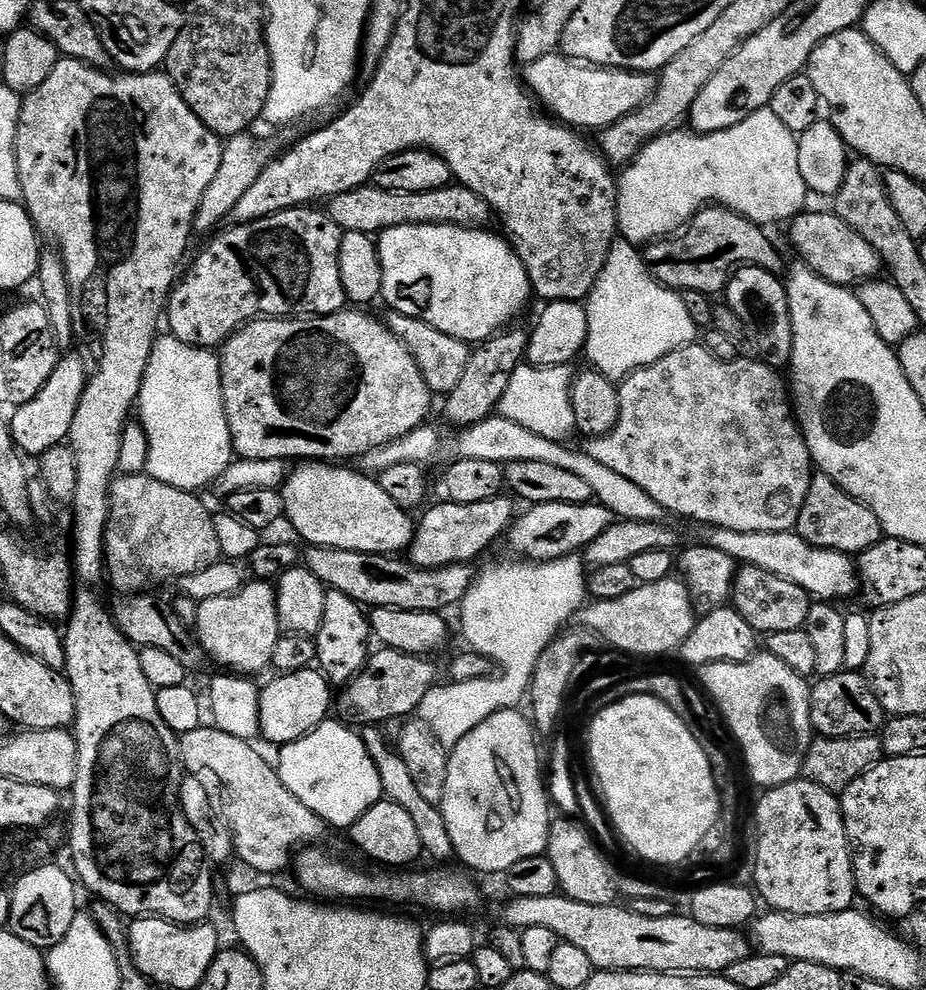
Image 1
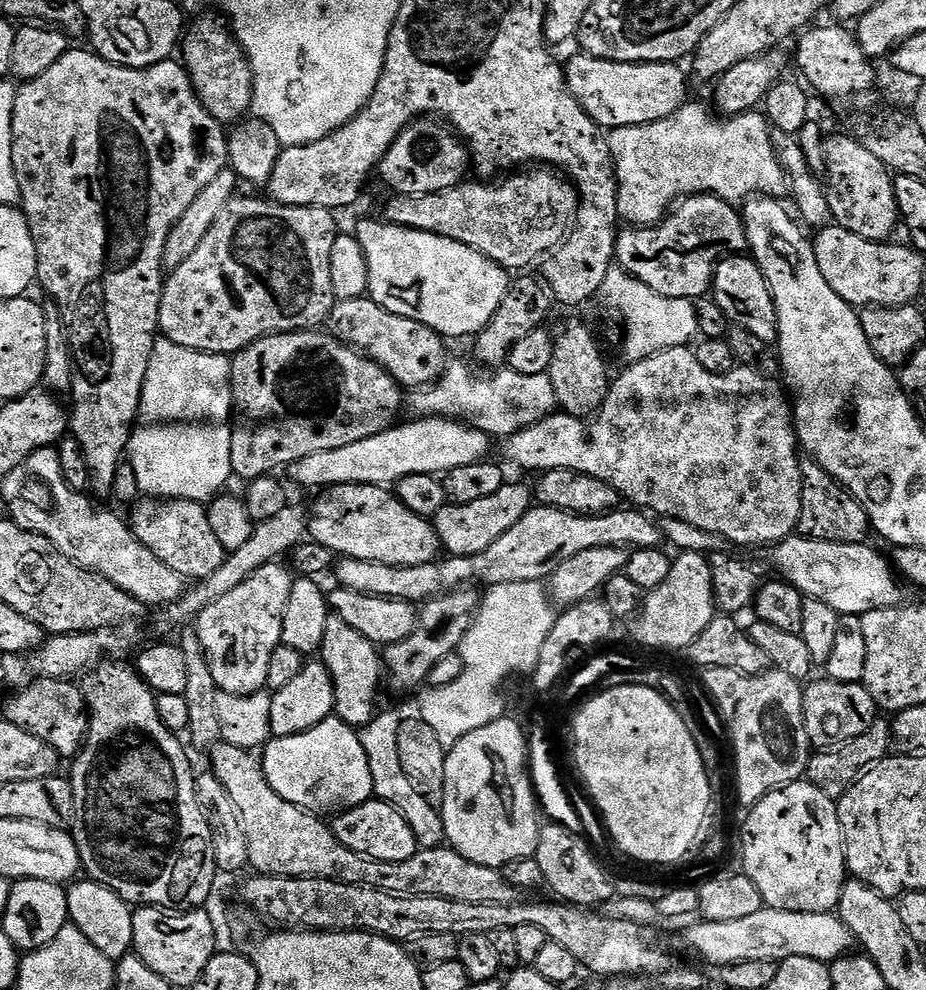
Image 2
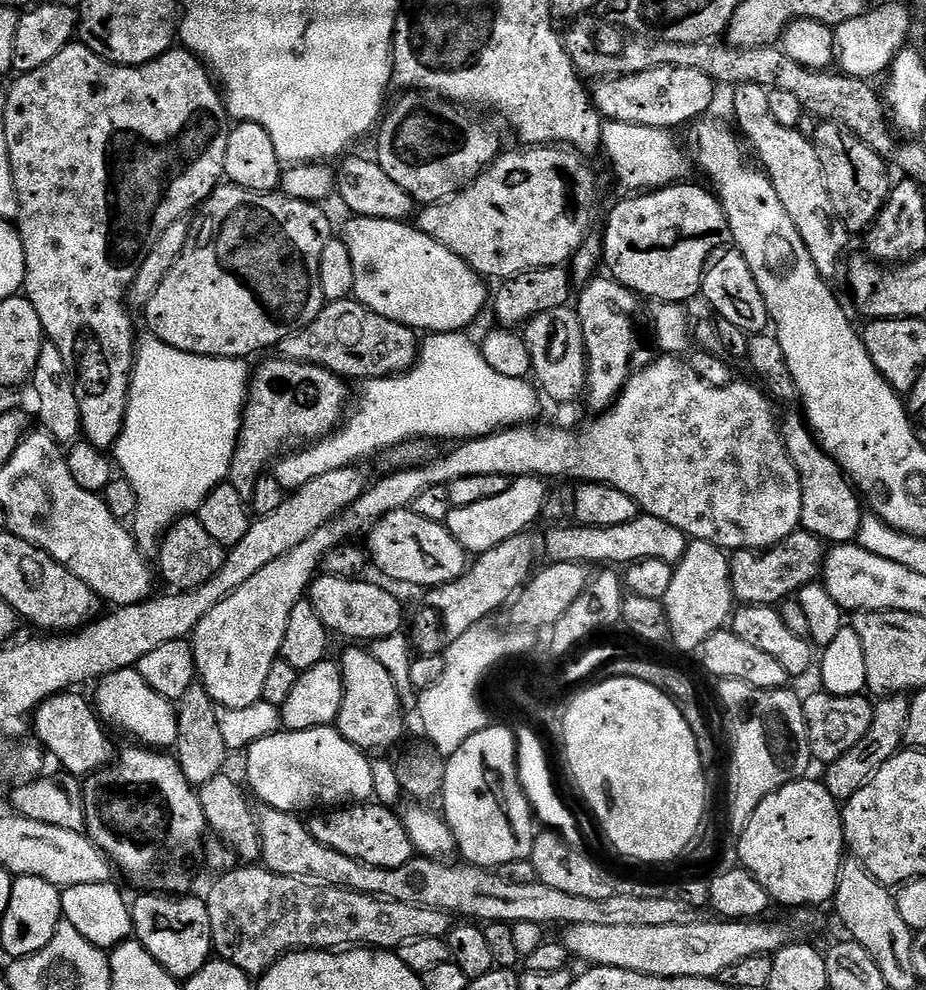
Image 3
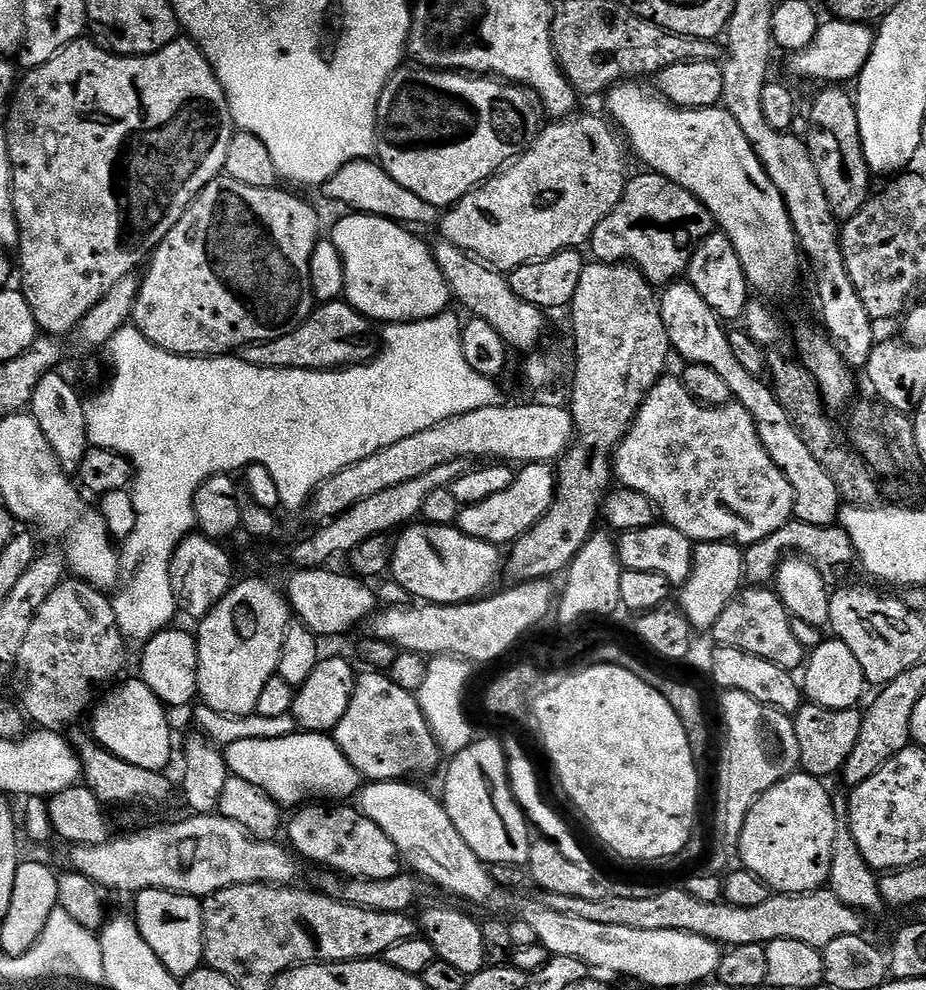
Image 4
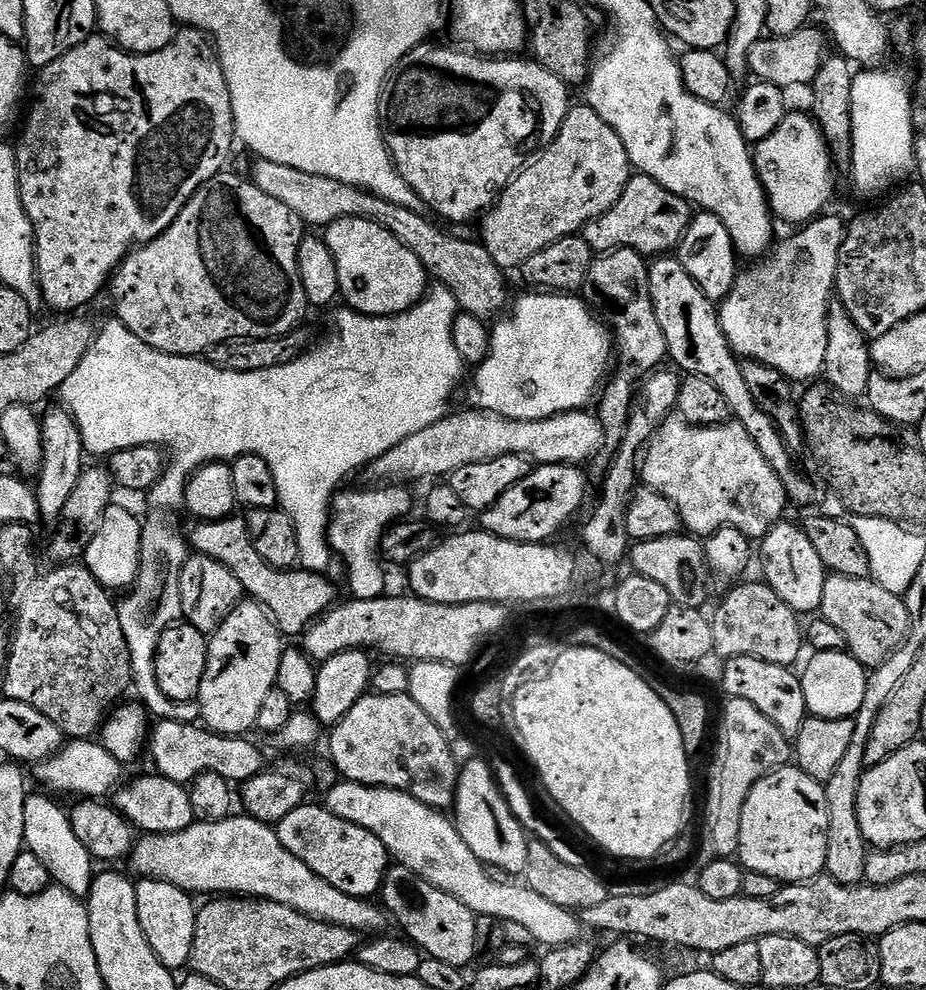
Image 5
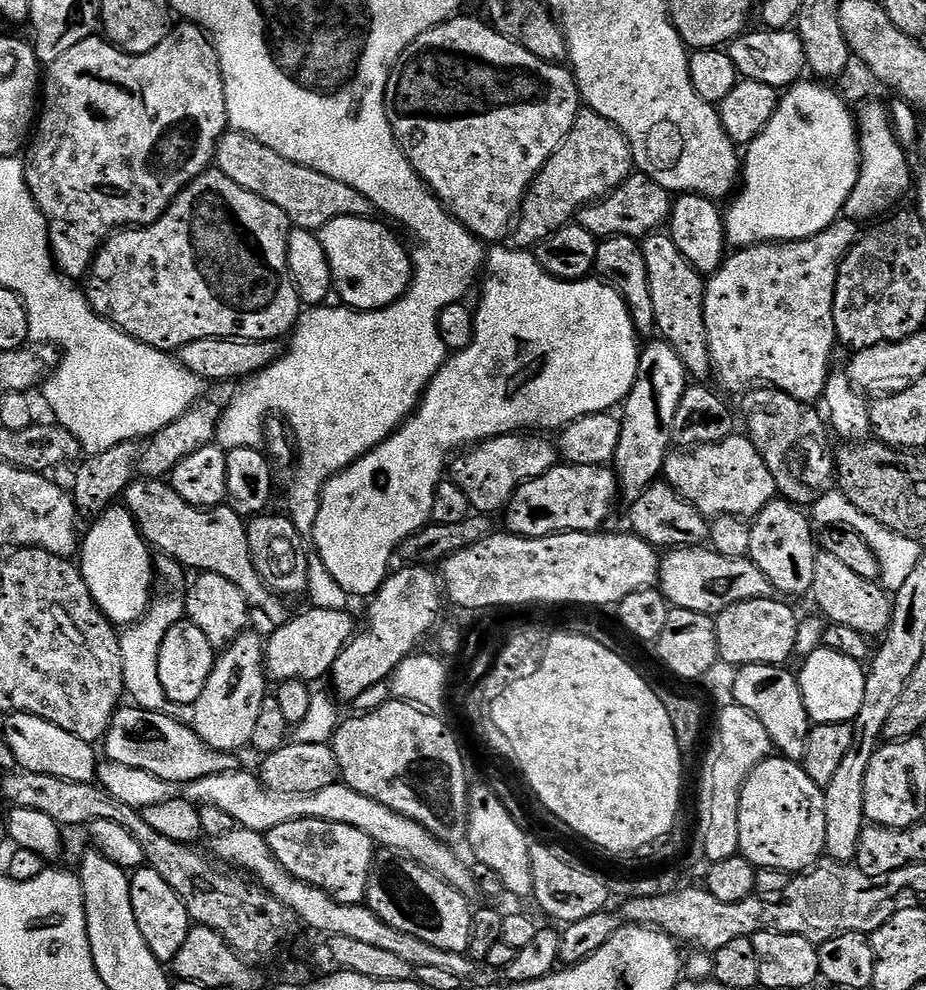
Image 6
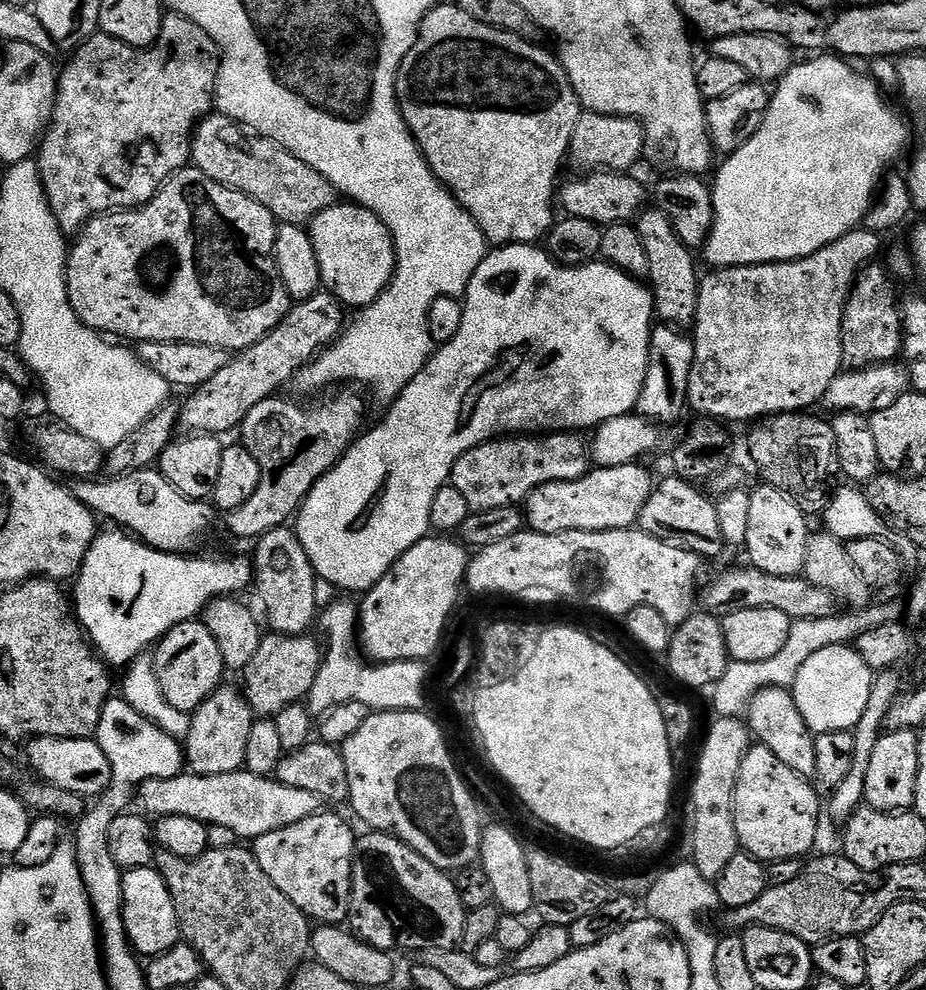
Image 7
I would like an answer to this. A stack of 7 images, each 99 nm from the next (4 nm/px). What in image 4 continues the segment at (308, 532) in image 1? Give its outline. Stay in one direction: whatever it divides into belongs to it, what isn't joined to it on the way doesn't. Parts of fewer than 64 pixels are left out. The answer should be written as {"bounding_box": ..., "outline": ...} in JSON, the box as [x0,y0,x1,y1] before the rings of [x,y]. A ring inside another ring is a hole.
{"bounding_box":[390,522,502,604],"outline":[[[413,522],[407,525],[394,540],[390,576],[396,579],[396,584],[402,591],[417,596],[415,599],[420,602],[467,604],[470,600],[481,599],[493,587],[491,584],[499,578],[500,572],[502,576],[501,549],[495,544],[487,544],[478,538],[470,538],[455,526]]]}

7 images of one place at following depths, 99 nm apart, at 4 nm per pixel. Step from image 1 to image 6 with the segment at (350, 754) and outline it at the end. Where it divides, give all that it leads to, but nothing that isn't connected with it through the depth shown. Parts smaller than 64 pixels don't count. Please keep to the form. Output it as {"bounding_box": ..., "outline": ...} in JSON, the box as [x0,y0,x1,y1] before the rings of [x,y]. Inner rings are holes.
{"bounding_box":[102,706,238,786],"outline":[[[121,706],[116,709],[102,747],[108,751],[106,756],[109,760],[122,766],[153,772],[154,775],[163,776],[165,780],[181,786],[198,778],[235,772],[238,768],[237,757],[233,753],[216,752],[206,746],[206,742],[198,738],[191,726],[174,718],[166,718],[166,714],[158,714],[155,710],[135,706]]]}

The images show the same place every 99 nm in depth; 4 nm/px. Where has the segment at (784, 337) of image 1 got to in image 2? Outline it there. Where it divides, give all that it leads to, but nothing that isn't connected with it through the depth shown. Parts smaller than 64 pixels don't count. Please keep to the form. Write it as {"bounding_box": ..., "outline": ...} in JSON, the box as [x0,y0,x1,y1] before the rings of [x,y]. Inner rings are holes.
{"bounding_box":[710,255,778,346],"outline":[[[751,255],[725,256],[716,265],[716,272],[712,275],[710,295],[718,302],[718,306],[722,306],[726,318],[735,327],[750,330],[754,338],[758,338],[766,345],[772,346],[777,343],[778,322],[776,321],[774,298],[770,294],[770,286],[762,270],[756,265]]]}

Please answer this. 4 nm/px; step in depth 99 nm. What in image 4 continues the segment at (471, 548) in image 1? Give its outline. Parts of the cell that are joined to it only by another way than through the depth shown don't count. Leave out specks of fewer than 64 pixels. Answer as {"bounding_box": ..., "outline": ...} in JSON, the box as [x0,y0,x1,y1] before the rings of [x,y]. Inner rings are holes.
{"bounding_box":[455,463,556,546],"outline":[[[551,463],[526,464],[519,469],[514,483],[506,486],[502,494],[486,498],[486,502],[466,504],[461,507],[455,527],[470,538],[478,538],[487,544],[511,546],[522,534],[526,534],[550,510],[556,500],[556,473]]]}

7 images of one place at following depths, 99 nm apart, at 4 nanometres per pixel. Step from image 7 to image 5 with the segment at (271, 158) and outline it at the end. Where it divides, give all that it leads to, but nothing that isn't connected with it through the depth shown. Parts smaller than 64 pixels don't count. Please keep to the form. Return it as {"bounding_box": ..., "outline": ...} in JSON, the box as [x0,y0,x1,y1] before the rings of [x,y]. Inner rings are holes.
{"bounding_box":[250,159,509,321],"outline":[[[257,159],[252,168],[250,179],[263,190],[283,202],[287,208],[294,210],[298,218],[302,218],[305,226],[323,230],[329,224],[342,218],[363,218],[382,226],[382,230],[390,230],[414,254],[418,254],[418,262],[428,271],[429,277],[437,285],[446,287],[458,302],[460,312],[477,316],[479,320],[491,321],[509,303],[508,284],[504,281],[505,273],[490,258],[484,245],[472,240],[459,240],[439,228],[439,223],[431,224],[424,214],[410,210],[406,206],[398,206],[394,202],[386,202],[386,198],[375,196],[346,182],[338,182],[329,176],[306,174],[302,170],[294,170],[294,166],[278,166],[278,162]]]}

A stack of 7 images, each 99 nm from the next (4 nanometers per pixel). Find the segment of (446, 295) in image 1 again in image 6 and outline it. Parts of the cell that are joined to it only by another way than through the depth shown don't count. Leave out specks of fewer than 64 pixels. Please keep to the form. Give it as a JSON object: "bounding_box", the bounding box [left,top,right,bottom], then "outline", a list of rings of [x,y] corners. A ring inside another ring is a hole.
{"bounding_box":[318,216,412,312],"outline":[[[347,216],[326,222],[318,235],[326,258],[330,258],[332,286],[335,295],[341,296],[349,309],[357,312],[373,312],[393,304],[404,296],[412,281],[412,257],[409,249],[376,218]]]}

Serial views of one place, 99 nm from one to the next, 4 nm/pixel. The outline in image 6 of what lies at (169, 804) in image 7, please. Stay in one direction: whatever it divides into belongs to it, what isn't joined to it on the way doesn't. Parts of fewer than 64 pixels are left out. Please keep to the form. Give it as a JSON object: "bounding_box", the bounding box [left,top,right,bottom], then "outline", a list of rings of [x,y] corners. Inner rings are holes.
{"bounding_box":[96,759,476,894],"outline":[[[105,759],[103,763],[96,769],[96,780],[101,788],[105,788],[107,792],[114,798],[118,798],[118,802],[122,802],[126,806],[134,806],[138,809],[146,809],[150,806],[158,806],[158,802],[170,802],[171,800],[179,800],[181,796],[194,805],[212,805],[218,810],[225,811],[241,828],[249,828],[255,832],[268,833],[274,830],[274,826],[282,826],[282,822],[294,822],[295,820],[321,820],[322,822],[342,822],[342,826],[354,826],[358,830],[362,830],[362,834],[370,834],[373,844],[381,849],[390,852],[399,852],[401,856],[408,856],[414,862],[418,862],[426,870],[430,870],[434,874],[438,874],[438,878],[442,878],[450,886],[454,886],[458,891],[465,894],[476,892],[474,886],[474,878],[472,877],[471,867],[466,863],[463,864],[458,857],[455,856],[453,849],[447,844],[443,844],[440,840],[435,840],[431,834],[422,827],[418,822],[414,822],[410,818],[406,818],[402,814],[398,814],[394,810],[390,810],[386,806],[382,806],[382,802],[374,802],[370,798],[366,798],[366,794],[358,794],[358,790],[350,790],[350,786],[343,782],[337,782],[330,786],[325,786],[323,790],[314,790],[314,794],[278,794],[274,790],[270,790],[259,778],[259,775],[243,770],[235,772],[227,772],[226,774],[214,774],[206,778],[198,778],[192,780],[188,784],[181,785],[165,780],[163,776],[156,776],[153,772],[147,772],[141,768],[131,768],[130,766],[122,766],[118,762]]]}

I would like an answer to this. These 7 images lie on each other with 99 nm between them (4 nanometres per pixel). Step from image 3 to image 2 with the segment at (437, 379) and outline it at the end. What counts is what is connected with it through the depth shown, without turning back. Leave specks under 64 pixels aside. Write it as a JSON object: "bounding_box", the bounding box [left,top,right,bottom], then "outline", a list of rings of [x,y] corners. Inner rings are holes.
{"bounding_box":[412,363,557,438],"outline":[[[449,363],[435,384],[417,391],[412,400],[412,408],[416,411],[413,413],[424,418],[459,418],[479,432],[485,432],[489,438],[507,438],[557,411],[554,386],[546,374],[496,370],[492,377],[475,376],[473,365],[469,364]]]}

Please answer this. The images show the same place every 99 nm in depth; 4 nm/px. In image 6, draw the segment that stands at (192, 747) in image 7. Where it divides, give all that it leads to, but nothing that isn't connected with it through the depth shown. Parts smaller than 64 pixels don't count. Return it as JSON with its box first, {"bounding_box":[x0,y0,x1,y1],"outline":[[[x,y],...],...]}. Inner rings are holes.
{"bounding_box":[191,630,269,753],"outline":[[[255,630],[241,634],[230,647],[216,657],[210,678],[206,678],[206,690],[196,699],[194,722],[191,727],[216,752],[239,753],[239,748],[248,748],[254,738],[254,725],[262,702],[269,695],[269,677],[264,666],[265,641]]]}

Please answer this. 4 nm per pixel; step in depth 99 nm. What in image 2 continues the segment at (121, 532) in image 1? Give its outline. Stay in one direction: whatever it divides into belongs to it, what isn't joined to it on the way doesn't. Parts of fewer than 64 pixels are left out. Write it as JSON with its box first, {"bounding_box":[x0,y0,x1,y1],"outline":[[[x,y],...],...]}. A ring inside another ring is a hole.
{"bounding_box":[130,498,226,581],"outline":[[[144,498],[132,510],[130,527],[138,538],[138,542],[142,542],[142,546],[146,546],[157,558],[162,562],[166,562],[174,570],[178,570],[178,574],[182,574],[189,581],[204,580],[210,574],[214,574],[214,570],[218,570],[223,566],[226,555],[224,547],[222,546],[222,542],[218,542],[218,537],[215,536],[214,530],[210,527],[208,509],[201,501]]]}

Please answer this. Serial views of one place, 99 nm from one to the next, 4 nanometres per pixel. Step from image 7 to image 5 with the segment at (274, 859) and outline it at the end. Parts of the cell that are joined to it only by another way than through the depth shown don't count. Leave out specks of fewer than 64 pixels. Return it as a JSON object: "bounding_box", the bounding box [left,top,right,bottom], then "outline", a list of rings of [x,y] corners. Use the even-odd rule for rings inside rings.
{"bounding_box":[275,803,390,898],"outline":[[[323,803],[300,804],[275,829],[282,846],[294,858],[306,862],[318,878],[330,882],[334,890],[342,890],[347,896],[372,898],[383,889],[384,877],[390,872],[390,857],[386,846],[382,846],[382,838],[370,834],[370,830],[362,830],[362,826],[354,826],[354,822],[346,822],[346,818],[338,818]]]}

